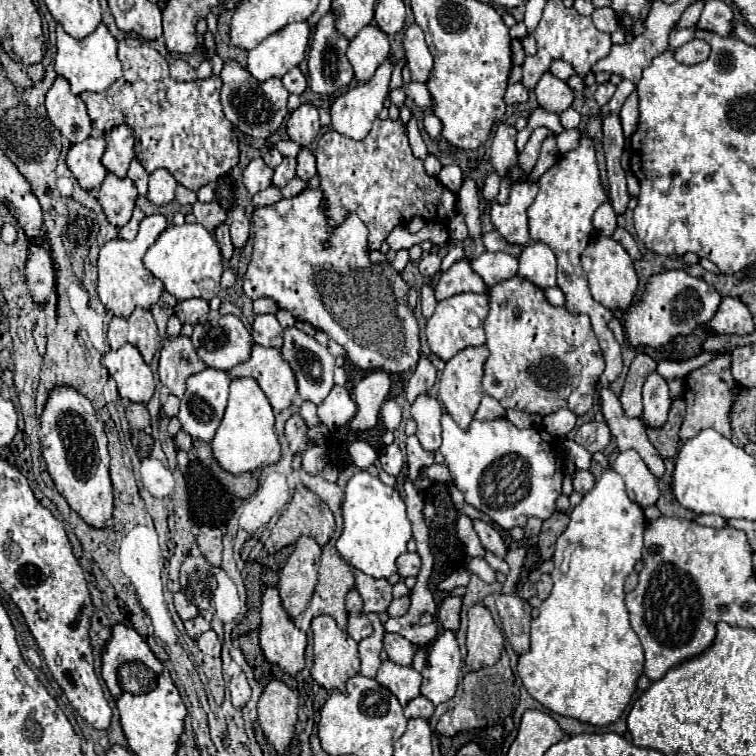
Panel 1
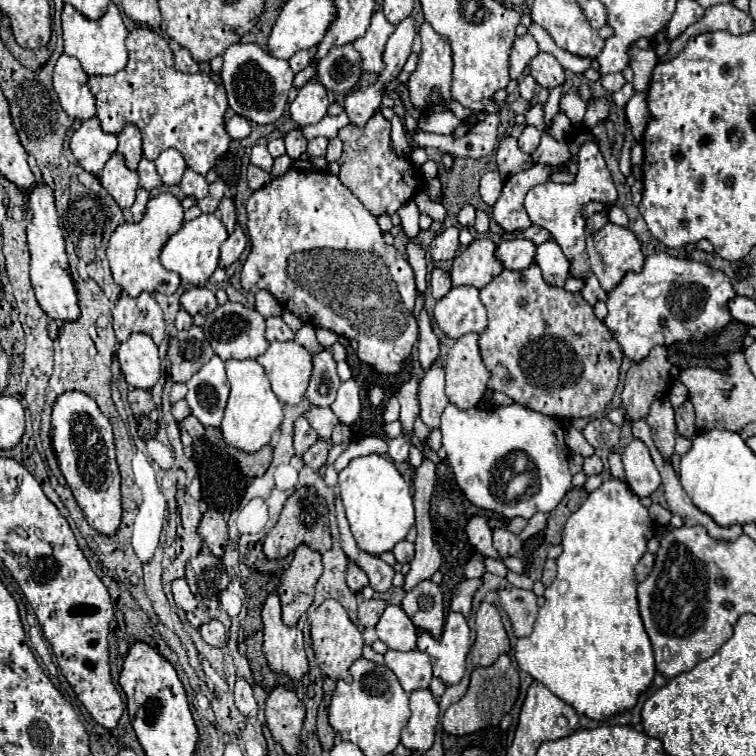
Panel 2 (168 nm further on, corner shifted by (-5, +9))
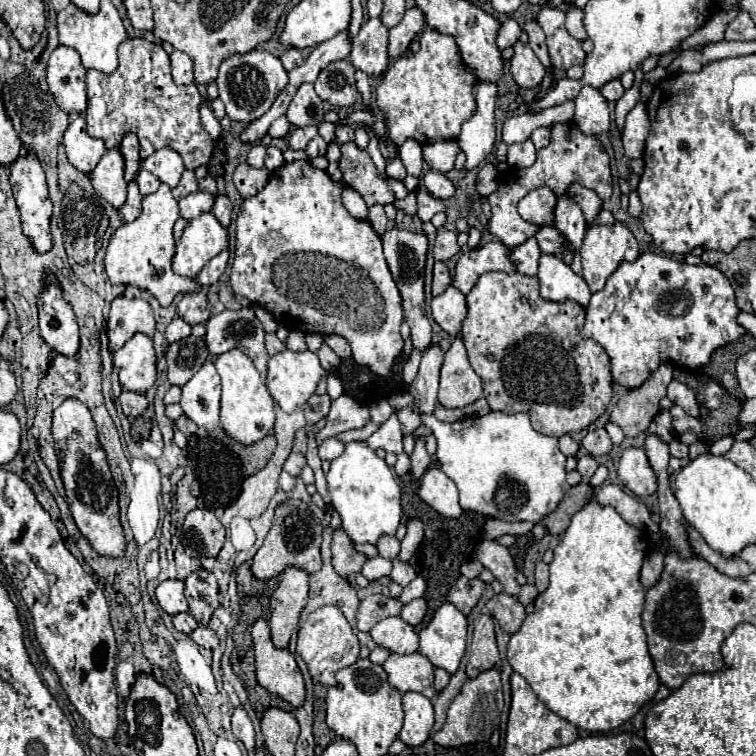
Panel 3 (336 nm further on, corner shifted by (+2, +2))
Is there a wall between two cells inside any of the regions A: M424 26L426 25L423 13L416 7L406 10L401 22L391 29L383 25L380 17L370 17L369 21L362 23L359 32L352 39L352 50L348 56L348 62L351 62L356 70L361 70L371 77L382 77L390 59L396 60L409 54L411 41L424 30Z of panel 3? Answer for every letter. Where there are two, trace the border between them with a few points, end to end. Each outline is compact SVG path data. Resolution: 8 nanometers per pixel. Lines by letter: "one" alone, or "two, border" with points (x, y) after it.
A: two, border (389, 29), (386, 50), (389, 59)

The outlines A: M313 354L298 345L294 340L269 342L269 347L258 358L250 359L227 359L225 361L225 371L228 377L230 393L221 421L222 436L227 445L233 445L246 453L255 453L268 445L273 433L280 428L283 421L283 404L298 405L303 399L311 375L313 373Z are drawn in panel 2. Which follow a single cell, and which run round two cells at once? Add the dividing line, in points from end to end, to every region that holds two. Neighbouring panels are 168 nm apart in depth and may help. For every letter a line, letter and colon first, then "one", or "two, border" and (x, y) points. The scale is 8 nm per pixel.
A: two, border (257, 358), (265, 377), (269, 381), (271, 391), (283, 403)

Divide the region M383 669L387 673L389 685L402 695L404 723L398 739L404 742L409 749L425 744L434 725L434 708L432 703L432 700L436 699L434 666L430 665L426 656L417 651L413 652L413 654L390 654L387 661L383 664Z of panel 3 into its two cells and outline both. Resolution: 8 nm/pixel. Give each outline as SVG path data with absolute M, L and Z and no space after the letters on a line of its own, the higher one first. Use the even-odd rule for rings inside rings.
M419 651L413 654L390 654L383 664L389 685L401 695L418 692L434 700L434 666Z
M406 692L402 695L402 709L404 723L398 739L409 749L425 744L434 725L432 700L418 692Z

